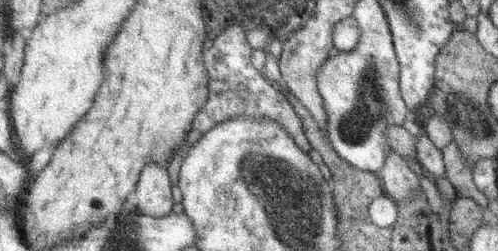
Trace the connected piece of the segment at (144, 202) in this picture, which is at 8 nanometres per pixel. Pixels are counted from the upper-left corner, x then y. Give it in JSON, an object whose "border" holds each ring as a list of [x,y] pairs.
{"border":[[[156,161],[145,166],[135,190],[134,212],[151,217],[167,217],[172,212],[171,180],[167,167],[161,167]]]}

